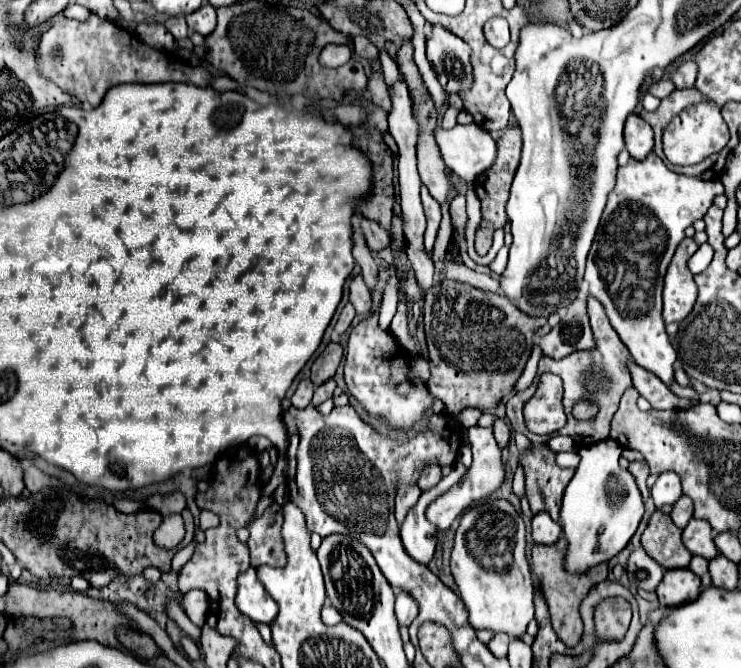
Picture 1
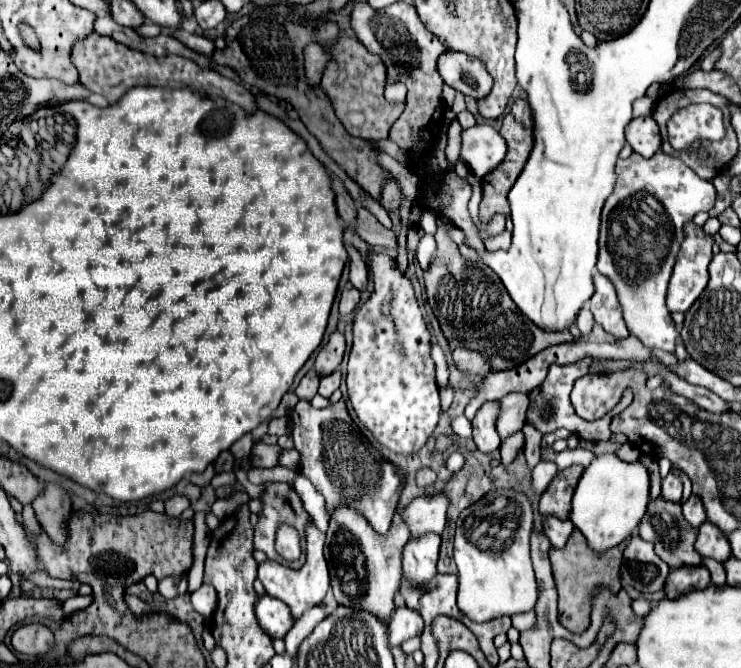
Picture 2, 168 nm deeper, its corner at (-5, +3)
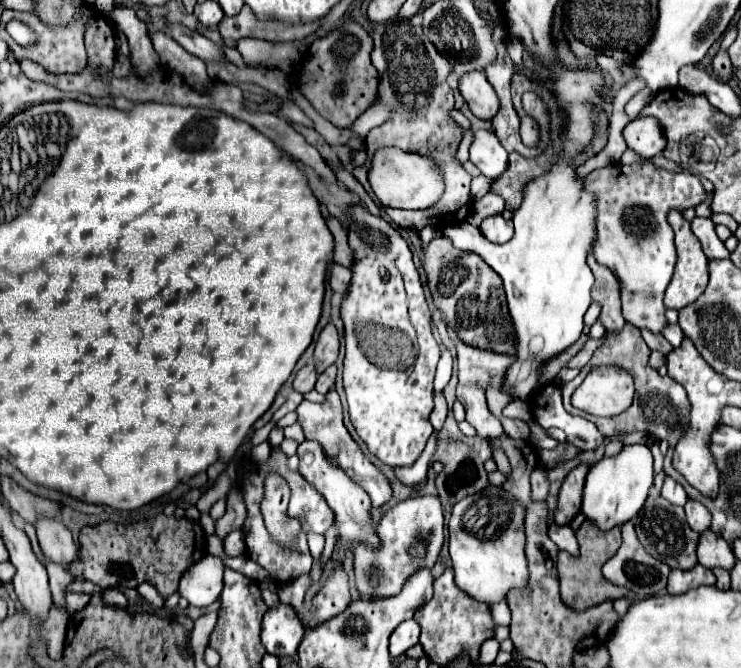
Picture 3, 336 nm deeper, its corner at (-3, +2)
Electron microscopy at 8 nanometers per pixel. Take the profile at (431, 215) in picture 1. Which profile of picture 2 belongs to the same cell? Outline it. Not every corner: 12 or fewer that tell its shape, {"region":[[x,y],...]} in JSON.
{"region":[[430,234],[420,240],[416,258],[423,270],[428,269],[436,242]]}

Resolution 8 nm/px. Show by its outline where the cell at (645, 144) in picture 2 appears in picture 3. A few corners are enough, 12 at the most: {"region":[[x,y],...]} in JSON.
{"region":[[636,117],[622,133],[628,147],[652,159],[666,147],[654,117]]}

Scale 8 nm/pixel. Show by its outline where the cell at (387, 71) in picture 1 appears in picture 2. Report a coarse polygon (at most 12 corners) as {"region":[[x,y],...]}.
{"region":[[402,82],[386,86],[388,102],[404,102],[406,86]]}

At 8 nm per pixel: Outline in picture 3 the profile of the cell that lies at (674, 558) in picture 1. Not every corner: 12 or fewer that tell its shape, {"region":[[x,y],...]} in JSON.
{"region":[[650,495],[636,517],[644,549],[692,569],[698,533],[682,507]]}

